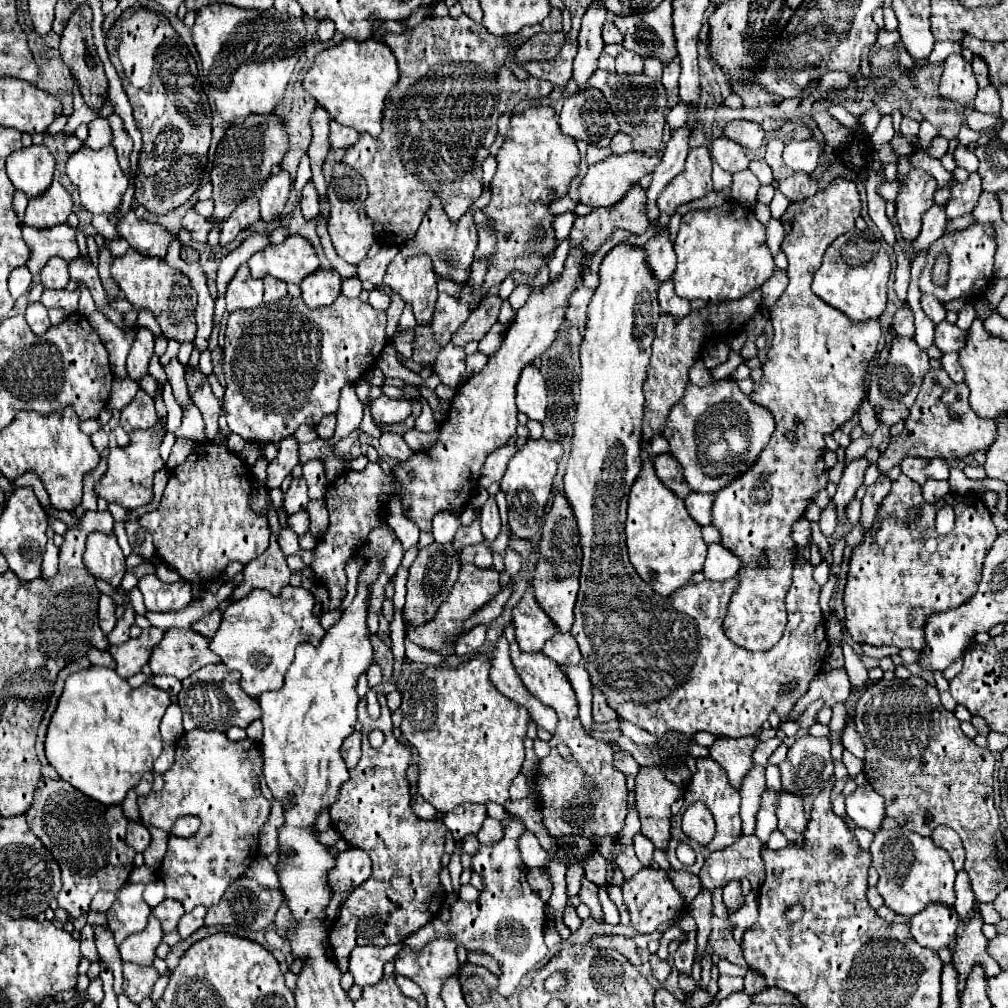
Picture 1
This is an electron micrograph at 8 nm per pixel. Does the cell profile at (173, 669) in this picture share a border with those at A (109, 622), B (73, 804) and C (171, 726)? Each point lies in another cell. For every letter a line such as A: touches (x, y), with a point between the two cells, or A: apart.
A: apart
B: apart
C: apart

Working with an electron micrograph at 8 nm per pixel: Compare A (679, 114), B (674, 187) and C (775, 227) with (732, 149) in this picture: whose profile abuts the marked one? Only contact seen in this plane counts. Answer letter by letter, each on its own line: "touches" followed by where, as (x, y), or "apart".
A: apart
B: touches (710, 155)
C: apart

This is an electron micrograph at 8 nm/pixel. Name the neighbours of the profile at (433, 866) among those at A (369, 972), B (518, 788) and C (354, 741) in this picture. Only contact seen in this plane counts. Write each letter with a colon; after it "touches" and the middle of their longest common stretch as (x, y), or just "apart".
A: touches (370, 945)
B: apart
C: touches (361, 750)

